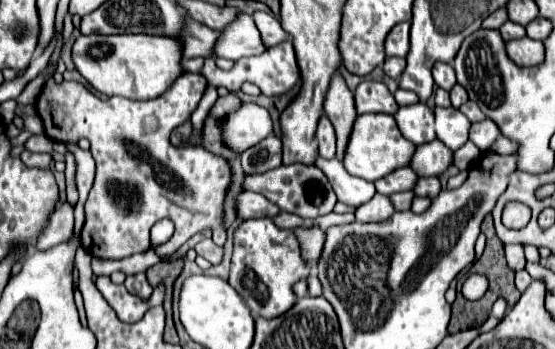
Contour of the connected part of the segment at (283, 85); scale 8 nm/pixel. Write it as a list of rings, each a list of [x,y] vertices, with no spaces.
[[[286,41],[286,43],[280,43],[276,47],[270,47],[264,55],[258,55],[258,57],[244,57],[240,59],[234,69],[230,71],[222,71],[214,59],[206,59],[204,61],[204,67],[200,71],[210,85],[214,87],[226,87],[228,91],[240,91],[242,83],[254,83],[260,87],[260,91],[266,95],[266,97],[278,97],[278,95],[284,95],[288,93],[298,81],[300,81],[300,67],[298,67],[298,61],[296,61],[296,53],[294,53],[294,47],[292,47],[292,41]]]

